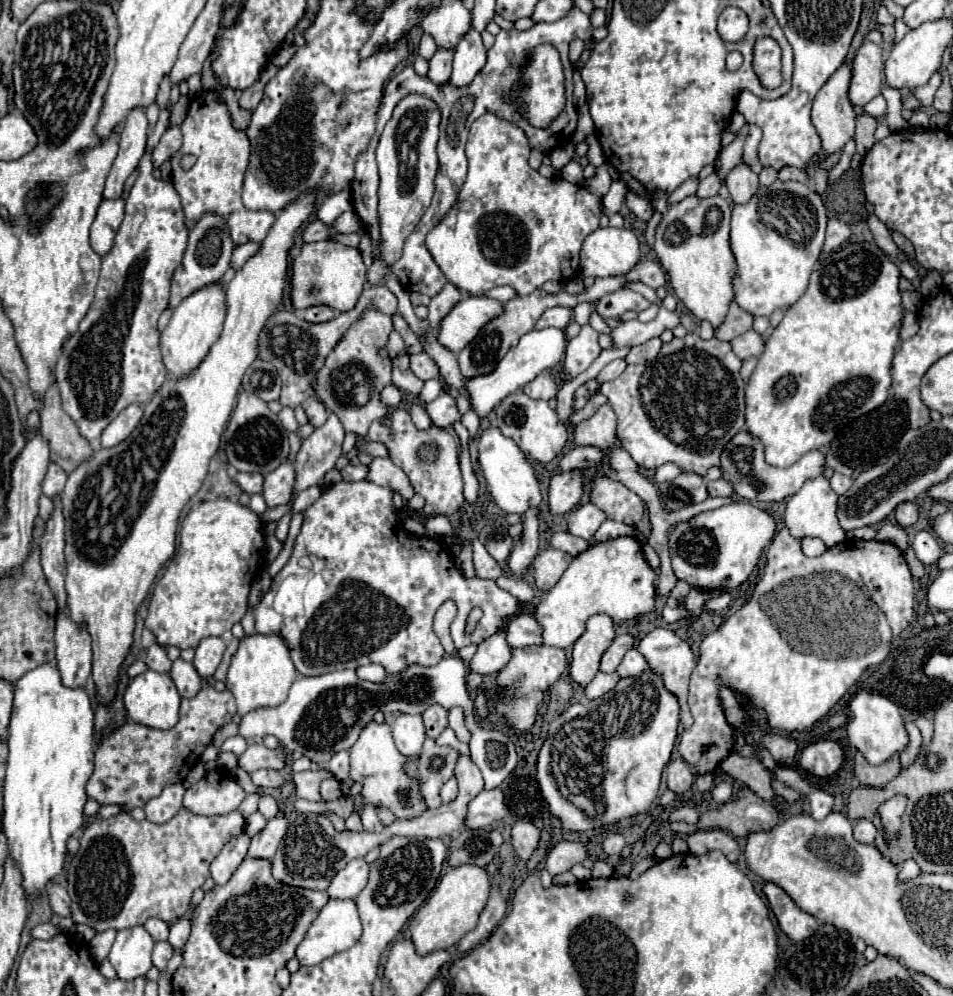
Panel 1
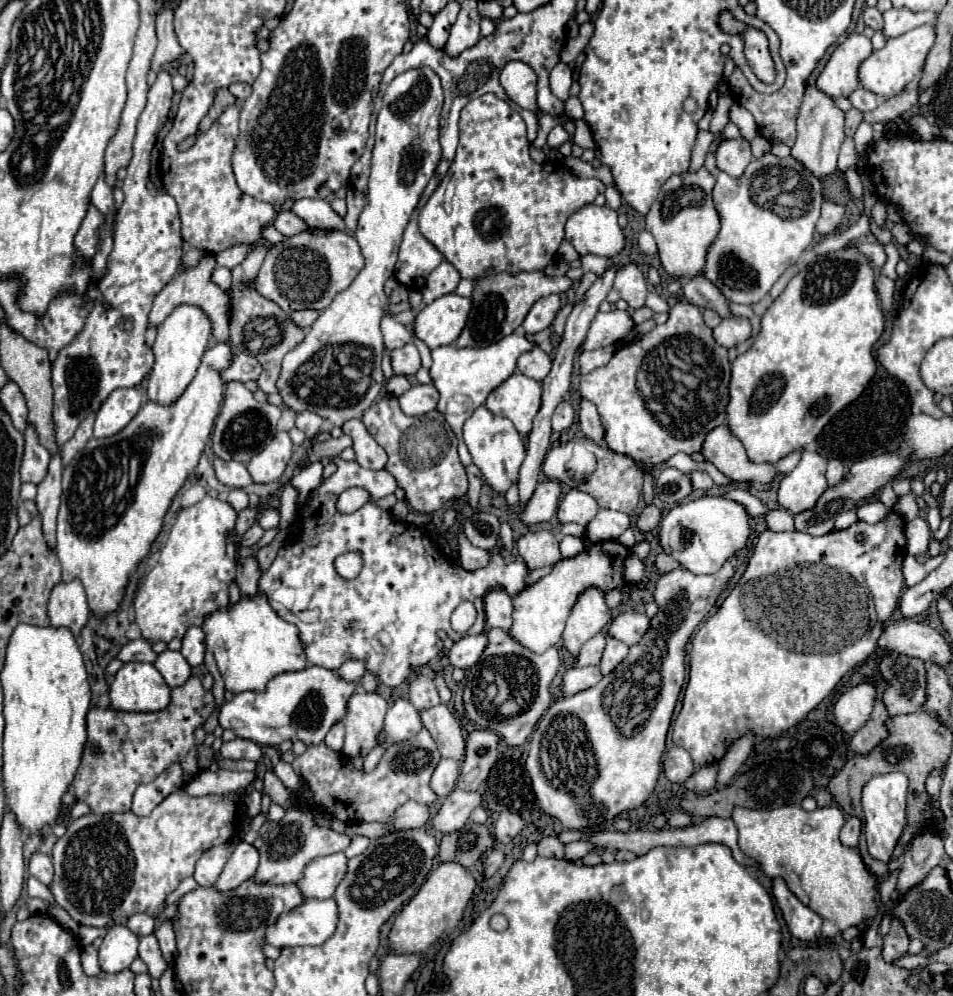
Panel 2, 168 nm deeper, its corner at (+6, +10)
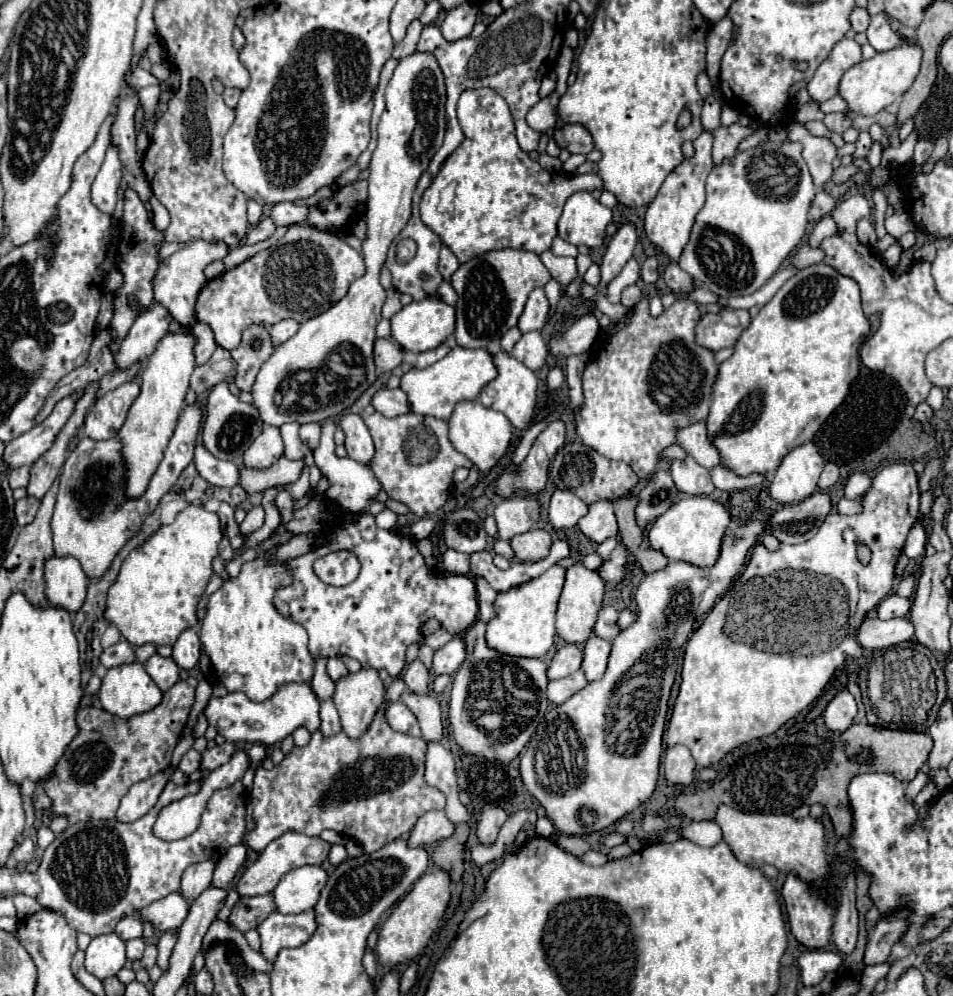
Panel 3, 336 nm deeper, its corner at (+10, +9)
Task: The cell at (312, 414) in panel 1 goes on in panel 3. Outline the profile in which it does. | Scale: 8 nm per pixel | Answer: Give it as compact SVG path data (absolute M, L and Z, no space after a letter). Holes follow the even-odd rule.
M305 423L305 425L301 425L301 429L299 429L301 441L307 443L311 449L317 447L319 435L321 435L321 425L319 425L319 423Z

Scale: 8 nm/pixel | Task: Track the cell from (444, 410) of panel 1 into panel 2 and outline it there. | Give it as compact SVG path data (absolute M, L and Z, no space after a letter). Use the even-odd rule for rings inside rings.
M415 384L407 392L403 392L397 398L397 402L407 416L421 416L421 414L437 408L437 392L433 392L433 388L429 388L429 384L427 386Z

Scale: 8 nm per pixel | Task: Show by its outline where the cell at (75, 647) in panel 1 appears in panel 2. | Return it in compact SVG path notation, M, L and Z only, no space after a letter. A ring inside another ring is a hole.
M75 578L71 582L55 584L49 598L49 618L55 628L67 626L77 636L87 624L89 612L87 594L81 580Z

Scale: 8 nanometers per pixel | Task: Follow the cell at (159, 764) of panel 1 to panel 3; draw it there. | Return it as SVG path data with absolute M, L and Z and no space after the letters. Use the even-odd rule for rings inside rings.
M189 677L165 691L163 701L141 715L121 719L105 709L83 707L77 713L79 733L55 767L55 775L43 783L53 799L51 811L65 815L69 823L87 819L113 819L121 797L139 783L171 765L171 753L183 733L185 721L195 701L197 679ZM113 733L111 737L107 737ZM109 747L109 749L107 749Z

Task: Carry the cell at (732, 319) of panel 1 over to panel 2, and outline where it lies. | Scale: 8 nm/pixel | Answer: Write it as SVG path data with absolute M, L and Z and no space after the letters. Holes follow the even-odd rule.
M701 274L693 276L693 278L687 278L683 282L683 296L699 308L717 310L721 314L721 318L731 316L725 296L721 296L721 292L717 292L717 286L709 284L709 280L705 280L705 276L701 276Z

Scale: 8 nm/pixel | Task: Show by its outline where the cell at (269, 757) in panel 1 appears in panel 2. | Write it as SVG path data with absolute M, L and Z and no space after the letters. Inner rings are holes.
M235 738L231 742L223 742L221 756L231 758L231 760L259 760L261 746L251 740L245 740L245 738Z

